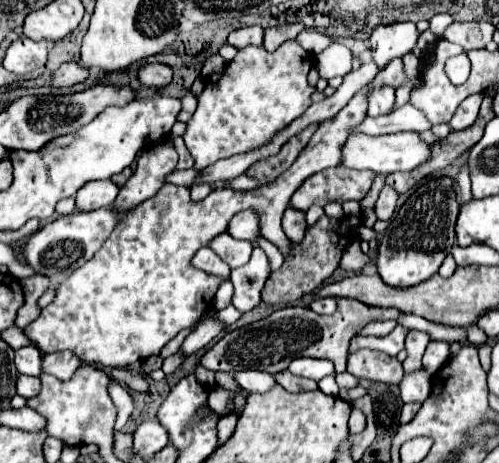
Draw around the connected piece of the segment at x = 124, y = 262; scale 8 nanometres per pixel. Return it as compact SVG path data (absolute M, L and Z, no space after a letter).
M357 92L349 104L331 120L319 124L317 132L311 136L309 144L301 150L299 158L291 164L289 170L285 170L277 180L273 180L267 186L261 186L257 190L213 190L205 200L191 202L189 190L173 184L165 184L163 192L159 192L155 198L139 204L139 208L133 208L127 212L117 226L113 228L107 242L101 246L101 250L85 262L81 268L77 268L61 286L57 288L55 300L41 310L41 316L31 322L25 328L25 334L37 342L37 346L45 352L59 352L59 350L71 350L75 356L79 356L87 364L103 364L111 368L123 368L137 360L145 360L149 356L157 356L161 348L173 340L183 328L191 328L199 316L207 313L212 308L212 302L223 282L217 276L211 276L203 270L195 270L191 266L193 254L207 246L215 236L227 230L227 224L231 218L241 210L257 210L260 219L260 231L269 242L273 242L283 256L291 254L291 240L285 236L281 225L283 212L289 204L291 194L315 172L321 172L331 166L341 166L341 150L347 142L347 130L359 124L367 116L367 100L365 92Z

